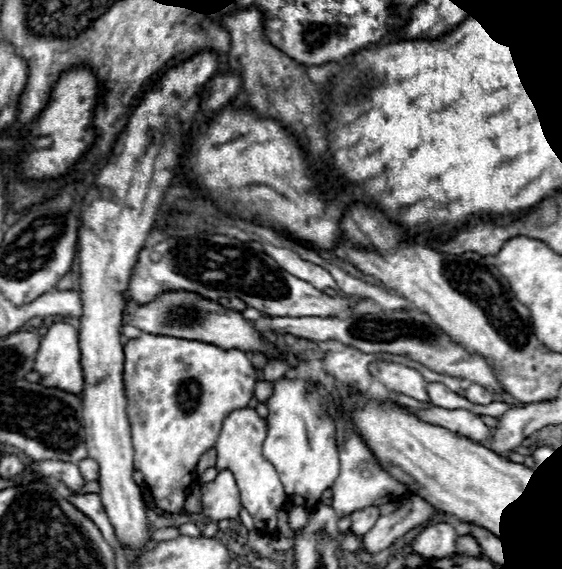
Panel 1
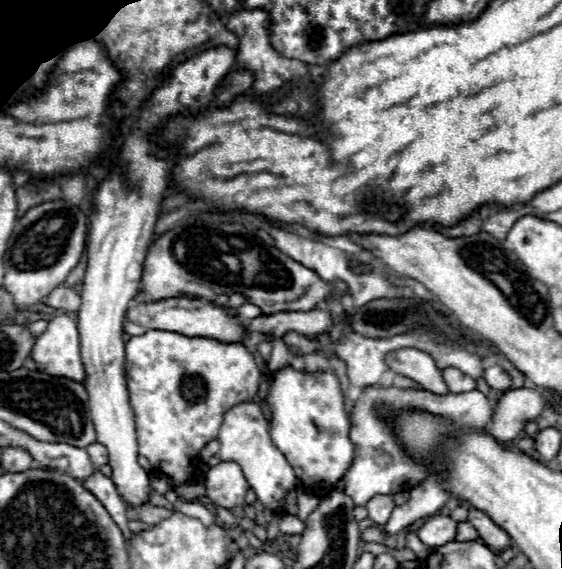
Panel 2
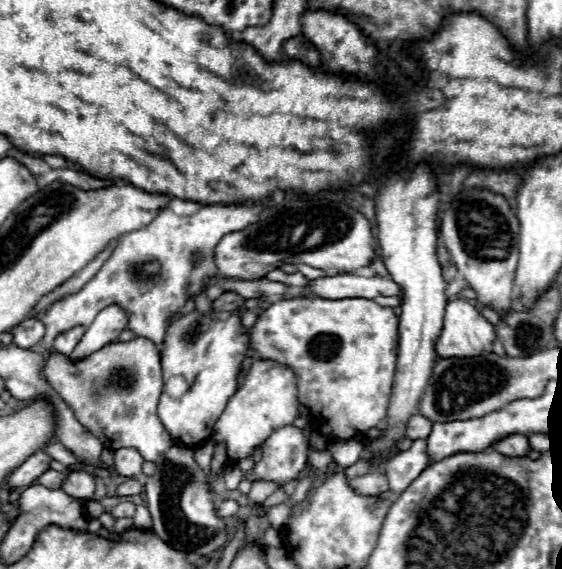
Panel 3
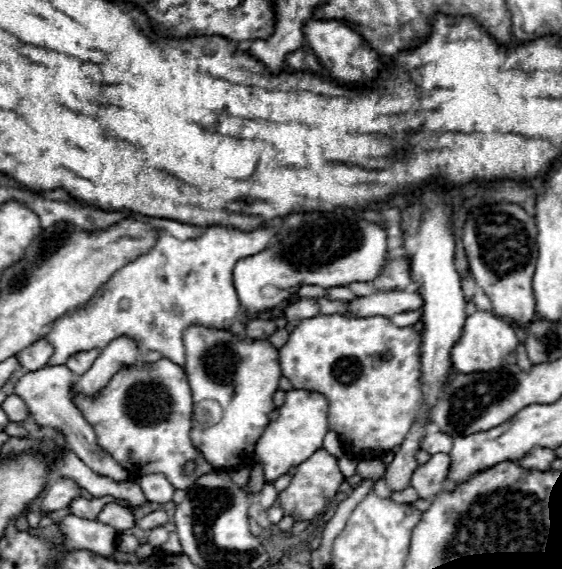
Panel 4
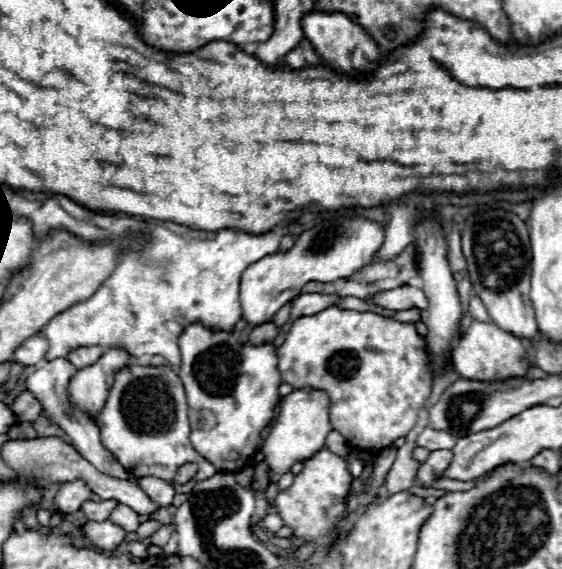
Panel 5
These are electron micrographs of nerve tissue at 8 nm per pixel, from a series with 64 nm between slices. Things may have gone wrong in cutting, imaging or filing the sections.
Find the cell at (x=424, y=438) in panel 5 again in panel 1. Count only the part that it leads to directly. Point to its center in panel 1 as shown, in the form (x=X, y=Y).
(x=88, y=469)

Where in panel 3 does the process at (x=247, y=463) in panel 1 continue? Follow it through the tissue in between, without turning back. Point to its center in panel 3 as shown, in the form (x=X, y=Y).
(x=267, y=401)

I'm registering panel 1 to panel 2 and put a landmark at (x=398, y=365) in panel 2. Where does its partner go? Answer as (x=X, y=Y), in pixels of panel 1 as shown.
(x=387, y=376)

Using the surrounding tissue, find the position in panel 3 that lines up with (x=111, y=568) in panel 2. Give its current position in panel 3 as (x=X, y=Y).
(x=399, y=543)

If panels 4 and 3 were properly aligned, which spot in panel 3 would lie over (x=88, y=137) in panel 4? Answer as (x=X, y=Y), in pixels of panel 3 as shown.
(x=82, y=107)

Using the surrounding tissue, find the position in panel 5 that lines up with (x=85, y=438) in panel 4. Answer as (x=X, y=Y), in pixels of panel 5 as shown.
(x=90, y=440)

